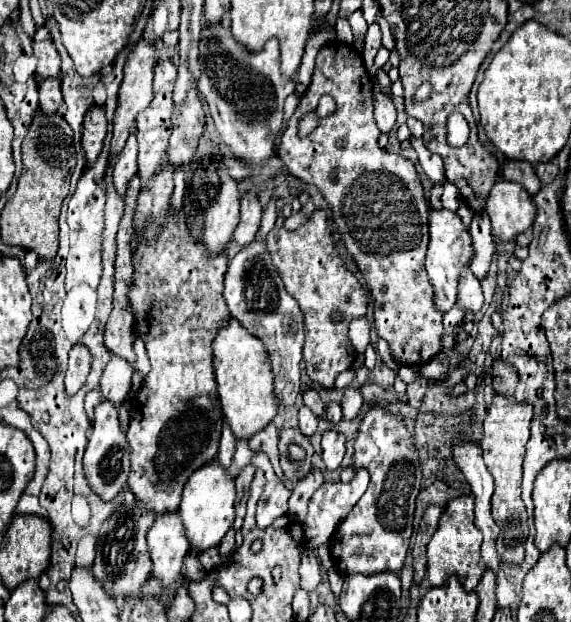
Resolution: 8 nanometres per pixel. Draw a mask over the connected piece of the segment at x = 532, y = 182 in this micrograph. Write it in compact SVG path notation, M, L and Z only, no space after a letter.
M509 160L503 166L503 178L521 184L531 196L535 196L541 190L541 182L539 182L539 178L535 174L535 166L529 164L529 162L513 162L513 160Z

